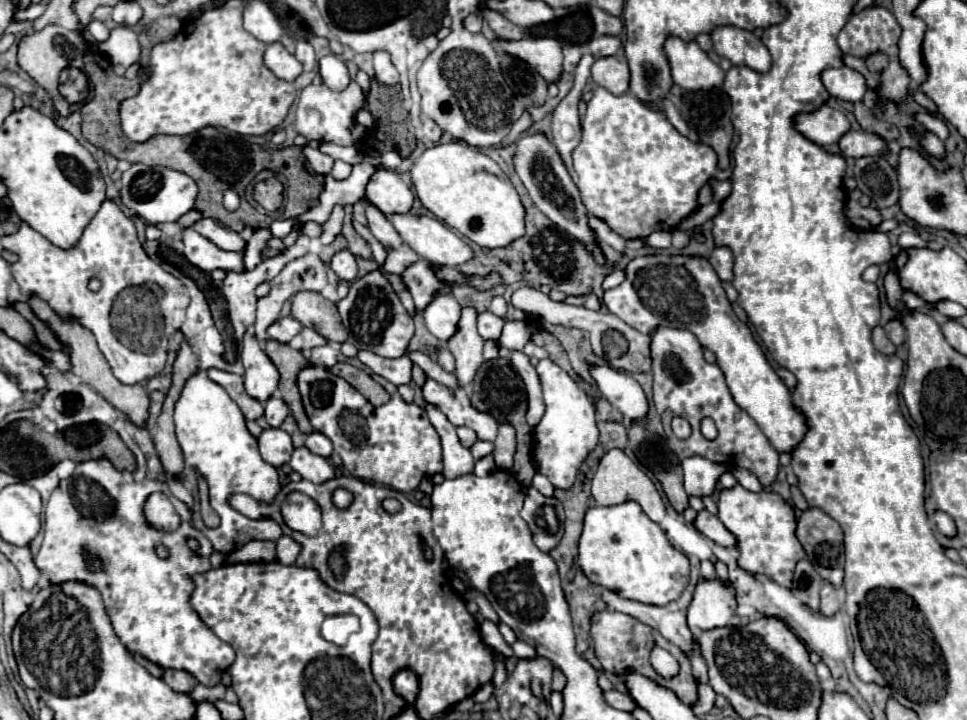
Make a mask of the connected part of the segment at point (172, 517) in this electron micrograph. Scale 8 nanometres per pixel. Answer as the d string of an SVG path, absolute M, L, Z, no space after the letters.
M148 495L144 503L144 515L146 523L158 531L176 531L180 525L180 517L166 495Z

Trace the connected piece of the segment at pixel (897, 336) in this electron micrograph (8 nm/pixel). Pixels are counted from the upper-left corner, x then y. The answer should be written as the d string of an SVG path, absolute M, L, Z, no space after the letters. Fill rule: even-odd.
M892 319L892 321L884 327L884 331L886 331L888 339L890 339L896 347L900 347L900 345L904 343L904 327L902 327L900 319Z

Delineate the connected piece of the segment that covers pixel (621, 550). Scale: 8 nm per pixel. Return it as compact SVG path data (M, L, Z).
M636 501L588 509L580 537L578 565L596 585L648 605L668 605L676 601L686 589L690 575L686 555L670 545L666 533Z

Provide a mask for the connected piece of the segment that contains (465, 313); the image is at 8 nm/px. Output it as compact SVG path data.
M470 305L462 307L462 317L458 321L458 331L448 339L448 349L456 357L456 377L460 385L468 385L474 379L478 365L482 365L484 339L476 327L478 311Z

